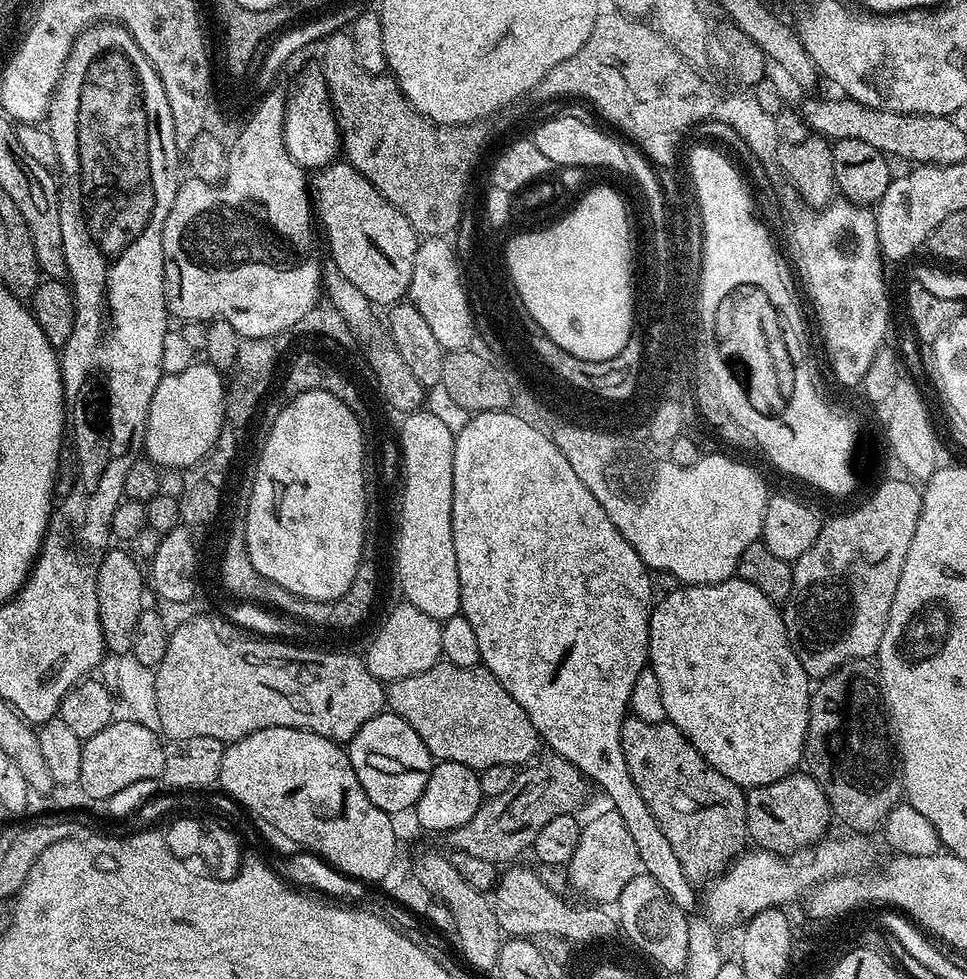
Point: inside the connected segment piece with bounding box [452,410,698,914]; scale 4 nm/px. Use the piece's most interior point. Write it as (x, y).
(560, 602)

